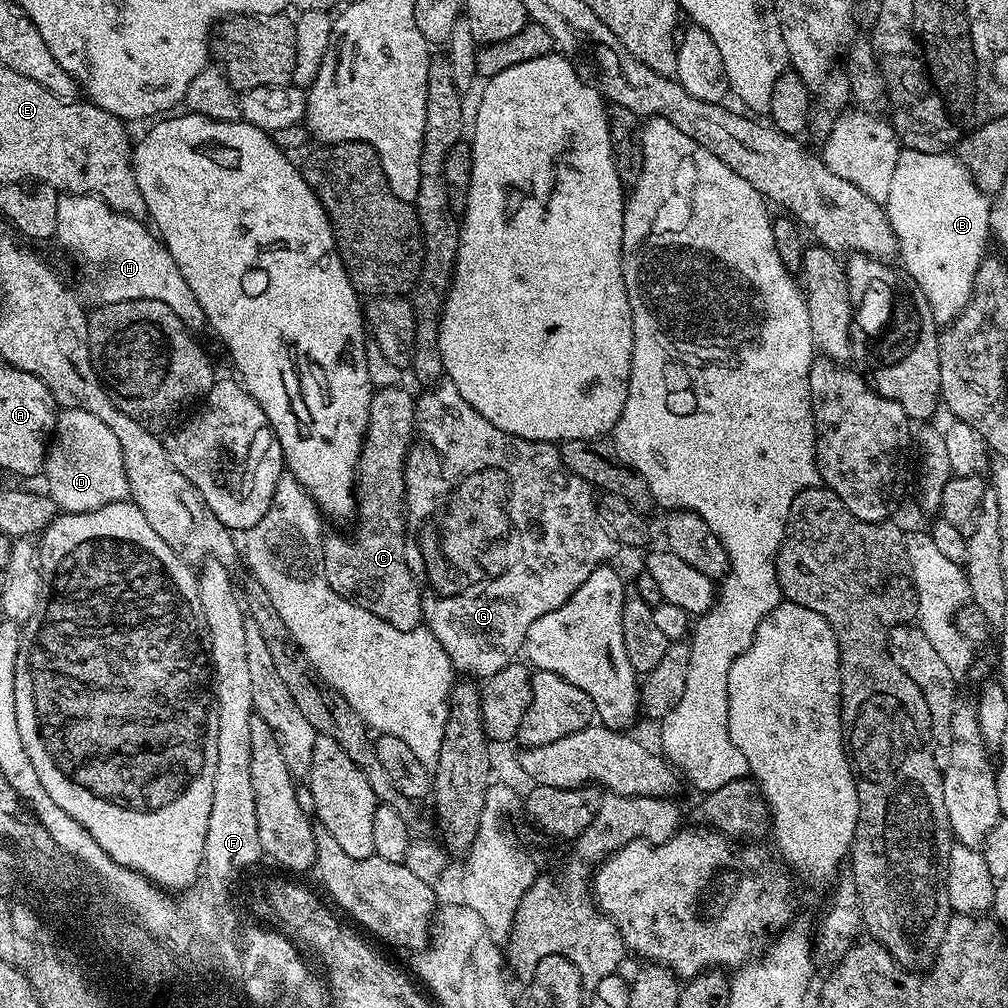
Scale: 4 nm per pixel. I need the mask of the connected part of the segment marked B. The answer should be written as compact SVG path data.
M904 148L898 158L898 162L894 166L894 174L890 179L888 179L888 181L890 182L890 194L888 195L886 211L890 226L896 235L899 259L904 259L904 264L902 263L903 271L907 273L909 277L912 275L913 278L916 279L917 285L915 284L915 287L919 289L926 300L930 302L930 310L935 312L937 317L944 318L944 316L948 316L947 318L955 318L959 316L960 311L963 310L970 302L972 291L978 282L979 276L976 275L979 274L980 263L984 260L984 247L987 246L988 240L990 244L990 225L988 219L992 213L992 205L989 197L982 190L978 190L978 186L974 186L974 182L970 178L970 174L966 170L966 166L962 166L959 156L949 154L947 152L926 154L921 151L914 150L913 148Z

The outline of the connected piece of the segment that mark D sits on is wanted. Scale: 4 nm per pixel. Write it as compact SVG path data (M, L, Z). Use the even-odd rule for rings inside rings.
M77 408L63 409L56 417L56 430L44 458L42 480L48 483L47 495L51 496L61 513L98 510L110 502L129 499L126 466L114 430Z

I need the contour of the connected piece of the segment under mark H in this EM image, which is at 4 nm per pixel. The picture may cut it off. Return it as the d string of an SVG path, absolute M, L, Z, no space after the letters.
M61 194L58 198L58 230L54 240L85 263L85 270L96 279L92 286L100 304L157 300L170 306L170 310L174 310L174 314L178 314L190 330L203 329L206 324L204 311L202 306L198 306L198 298L194 298L194 290L190 290L186 278L182 278L178 262L174 262L157 233L147 223L140 223L144 222L127 212L114 211L99 196Z

